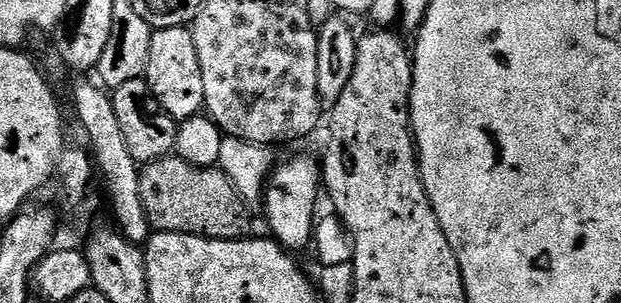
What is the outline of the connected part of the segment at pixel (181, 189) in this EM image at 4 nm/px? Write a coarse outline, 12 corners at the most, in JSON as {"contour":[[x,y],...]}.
{"contour":[[177,156],[141,167],[139,195],[163,234],[251,233],[218,166]]}

